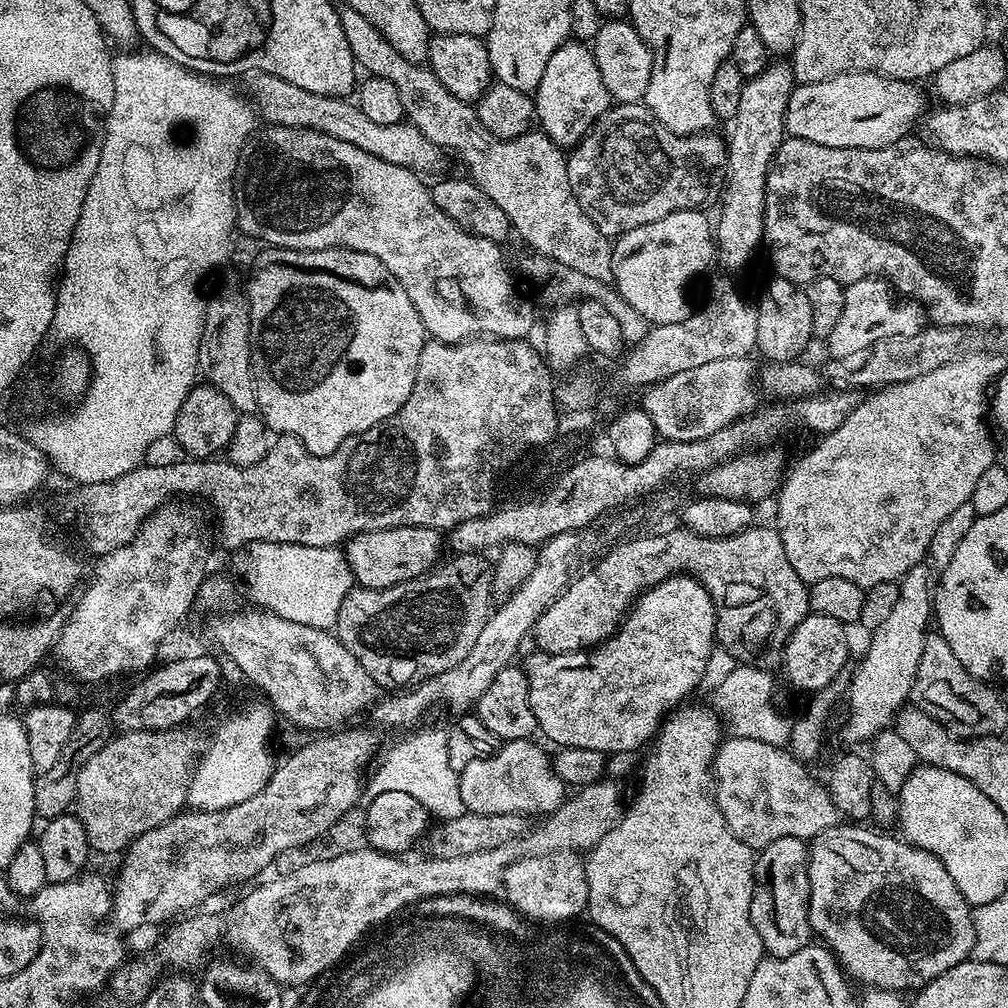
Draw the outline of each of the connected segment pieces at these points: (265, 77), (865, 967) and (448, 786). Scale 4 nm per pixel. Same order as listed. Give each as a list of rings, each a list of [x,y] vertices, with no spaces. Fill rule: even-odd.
[[[257,72],[247,77],[248,88],[256,95],[254,108],[261,117],[264,116],[269,125],[281,124],[287,128],[312,128],[336,140],[350,142],[350,146],[358,146],[358,150],[366,150],[366,154],[374,154],[374,158],[382,158],[386,162],[394,162],[394,166],[410,168],[417,174],[432,172],[446,159],[445,153],[422,130],[413,124],[401,122],[382,126],[362,114],[362,110],[351,99],[338,96],[323,96],[310,90],[302,90],[302,86],[294,86],[294,82],[286,82],[274,74]]]
[[[841,822],[835,828],[822,830],[822,834],[813,836],[808,844],[808,873],[810,874],[808,928],[820,933],[821,938],[825,940],[821,941],[853,981],[861,980],[862,983],[868,984],[864,986],[869,989],[884,988],[888,992],[903,993],[904,988],[919,990],[942,974],[946,974],[946,970],[963,964],[972,956],[972,947],[976,941],[976,931],[972,921],[973,905],[968,903],[962,890],[958,890],[958,886],[954,886],[954,878],[950,878],[950,874],[946,874],[946,866],[942,866],[942,862],[934,854],[916,848],[913,844],[909,844],[895,835],[893,835],[894,837],[884,836],[888,834],[880,830],[873,830],[871,827],[868,827],[869,829],[864,827],[868,826],[853,826],[851,823]]]
[[[445,729],[426,730],[386,750],[369,777],[367,793],[373,797],[386,791],[402,791],[418,799],[435,819],[445,821],[461,817],[467,808],[462,802],[459,773],[452,770],[448,762],[446,737]]]

